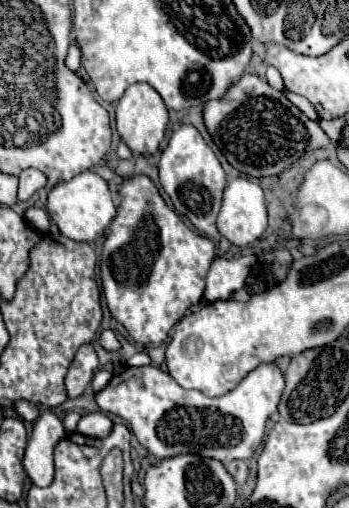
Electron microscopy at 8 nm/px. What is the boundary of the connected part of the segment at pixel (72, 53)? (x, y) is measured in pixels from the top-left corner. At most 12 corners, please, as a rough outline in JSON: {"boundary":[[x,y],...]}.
{"boundary":[[75,45],[69,47],[65,65],[77,71],[81,63],[81,51]]}

